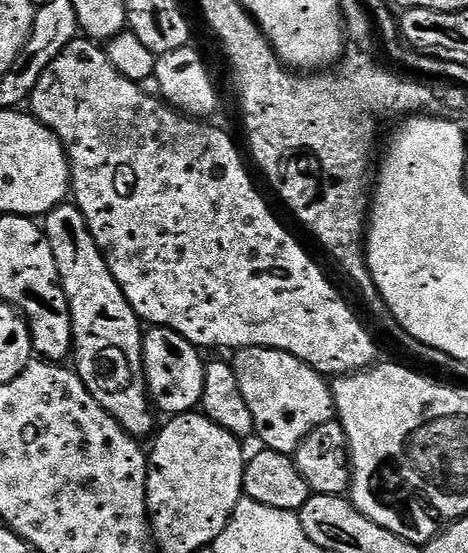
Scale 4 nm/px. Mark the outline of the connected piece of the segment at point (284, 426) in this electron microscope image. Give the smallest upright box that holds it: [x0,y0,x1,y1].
[233,346,336,455]

